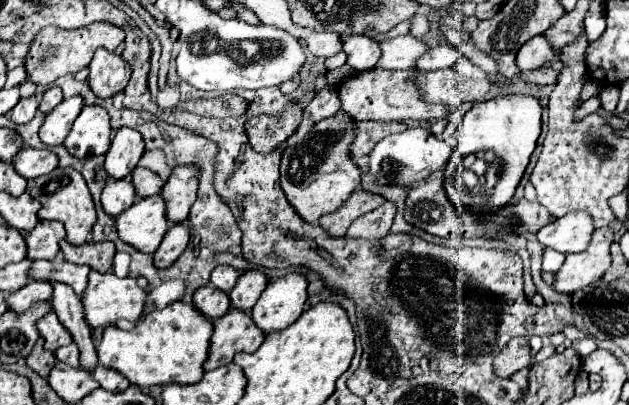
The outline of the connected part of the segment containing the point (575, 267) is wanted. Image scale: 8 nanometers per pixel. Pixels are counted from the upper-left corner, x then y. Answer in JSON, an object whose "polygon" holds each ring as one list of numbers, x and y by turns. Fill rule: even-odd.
{"polygon":[[597,228,593,232,593,240,589,242,589,248,585,252,567,254,567,260,563,266,555,272,553,290,563,294,573,294,595,280,599,280,605,270,611,266,611,254,609,246,613,242,613,230,611,228]]}

